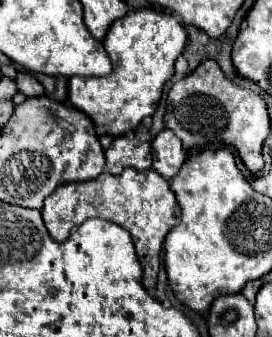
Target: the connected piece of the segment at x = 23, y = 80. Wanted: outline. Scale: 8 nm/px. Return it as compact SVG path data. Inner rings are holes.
M18 73L16 85L18 85L18 91L24 93L26 97L38 97L38 95L44 95L44 87L42 87L34 77L30 77L28 73Z

